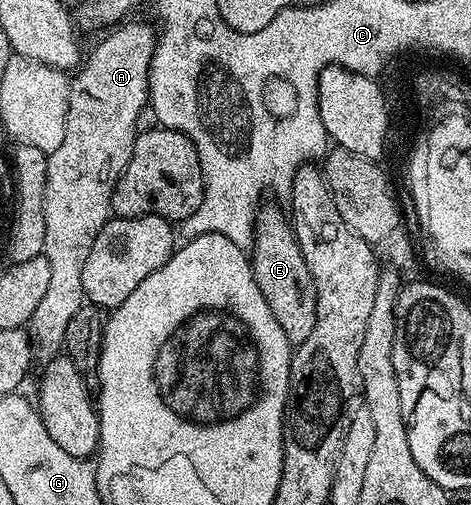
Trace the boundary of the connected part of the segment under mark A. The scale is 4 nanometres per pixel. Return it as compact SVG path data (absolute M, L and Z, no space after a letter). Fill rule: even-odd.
M138 20L132 21L131 24L128 23L121 23L113 30L107 31L105 33L107 36L91 52L89 49L88 55L83 59L77 71L73 73L72 79L70 80L70 93L68 94L68 118L64 126L64 142L60 142L60 146L56 146L56 150L48 153L46 158L48 162L48 182L44 186L44 250L42 251L42 255L48 258L48 267L52 270L52 278L48 282L48 291L44 293L44 298L41 300L40 306L36 306L36 314L31 318L29 327L36 337L37 347L39 349L42 347L44 351L50 352L49 354L57 353L63 347L62 339L68 330L68 321L72 318L72 314L76 314L76 310L80 310L83 306L84 262L88 262L88 253L92 251L92 242L96 242L96 234L100 234L100 230L106 225L107 220L111 219L112 209L110 199L114 193L118 175L126 169L128 162L132 158L134 137L139 133L136 128L137 114L139 114L142 107L148 104L150 99L150 63L152 62L152 54L154 53L154 45L156 43L156 28L155 25L153 28L150 24L141 24Z

